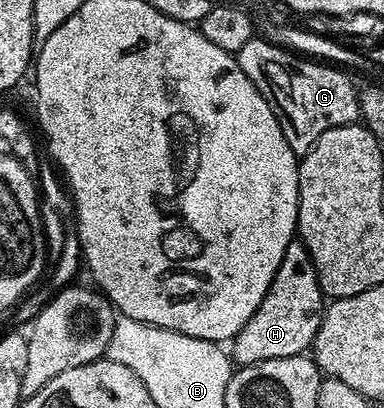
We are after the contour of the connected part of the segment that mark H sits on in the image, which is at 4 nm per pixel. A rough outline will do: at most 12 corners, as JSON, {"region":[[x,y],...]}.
{"region":[[294,241],[254,317],[231,340],[237,364],[305,354],[326,296]]}

